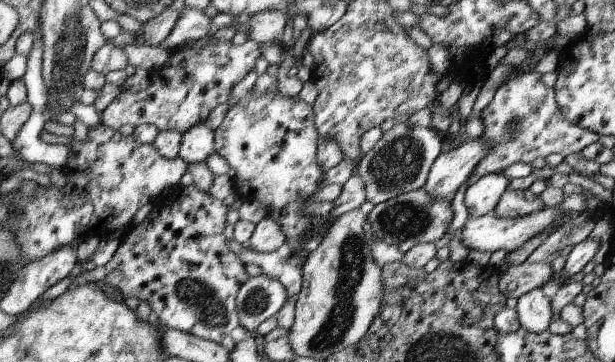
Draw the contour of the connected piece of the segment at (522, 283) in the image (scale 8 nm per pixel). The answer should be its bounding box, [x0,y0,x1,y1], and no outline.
[498,261,552,299]

